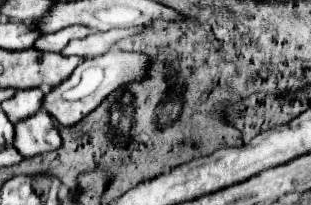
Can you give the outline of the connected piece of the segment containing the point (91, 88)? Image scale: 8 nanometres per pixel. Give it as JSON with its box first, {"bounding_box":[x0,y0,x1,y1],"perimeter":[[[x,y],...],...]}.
{"bounding_box":[42,49,148,127],"perimeter":[[[114,49],[114,51],[108,51],[104,55],[86,59],[72,71],[72,75],[66,81],[62,81],[48,95],[44,95],[42,107],[60,125],[70,127],[70,125],[78,123],[82,117],[86,117],[90,111],[94,111],[94,107],[98,107],[98,103],[102,103],[102,99],[110,91],[130,83],[132,79],[144,79],[146,67],[148,67],[148,57],[146,55],[142,55],[142,53],[124,53],[120,49]]]}

